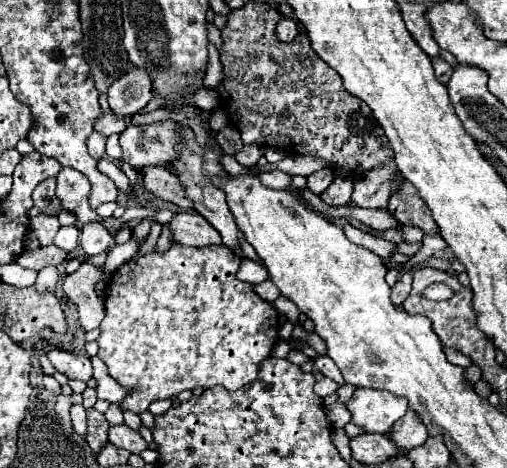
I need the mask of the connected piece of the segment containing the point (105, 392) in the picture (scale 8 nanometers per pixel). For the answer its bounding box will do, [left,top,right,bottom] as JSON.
[91,356,131,404]

